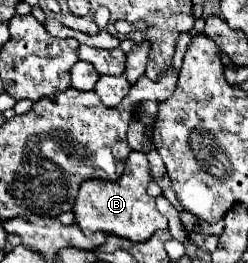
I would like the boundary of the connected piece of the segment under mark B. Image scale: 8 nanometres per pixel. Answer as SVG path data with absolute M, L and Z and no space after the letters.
M131 151L125 161L125 171L119 181L87 179L79 187L79 195L73 207L75 221L89 237L95 231L107 231L131 241L147 241L157 229L167 227L167 219L157 211L155 197L147 195L147 185L153 181L149 159L141 151Z

